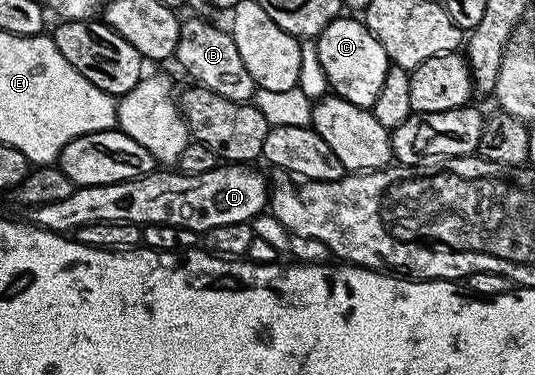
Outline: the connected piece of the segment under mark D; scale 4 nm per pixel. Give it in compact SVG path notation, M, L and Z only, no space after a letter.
M219 164L212 168L212 172L203 172L201 176L184 176L174 168L155 168L151 174L116 184L77 187L72 196L67 196L65 200L33 207L28 218L33 225L63 236L97 222L131 222L141 227L164 224L199 232L220 228L220 224L253 223L255 216L263 213L268 206L267 175L265 173L262 175L260 171L254 169L258 168L250 164Z

